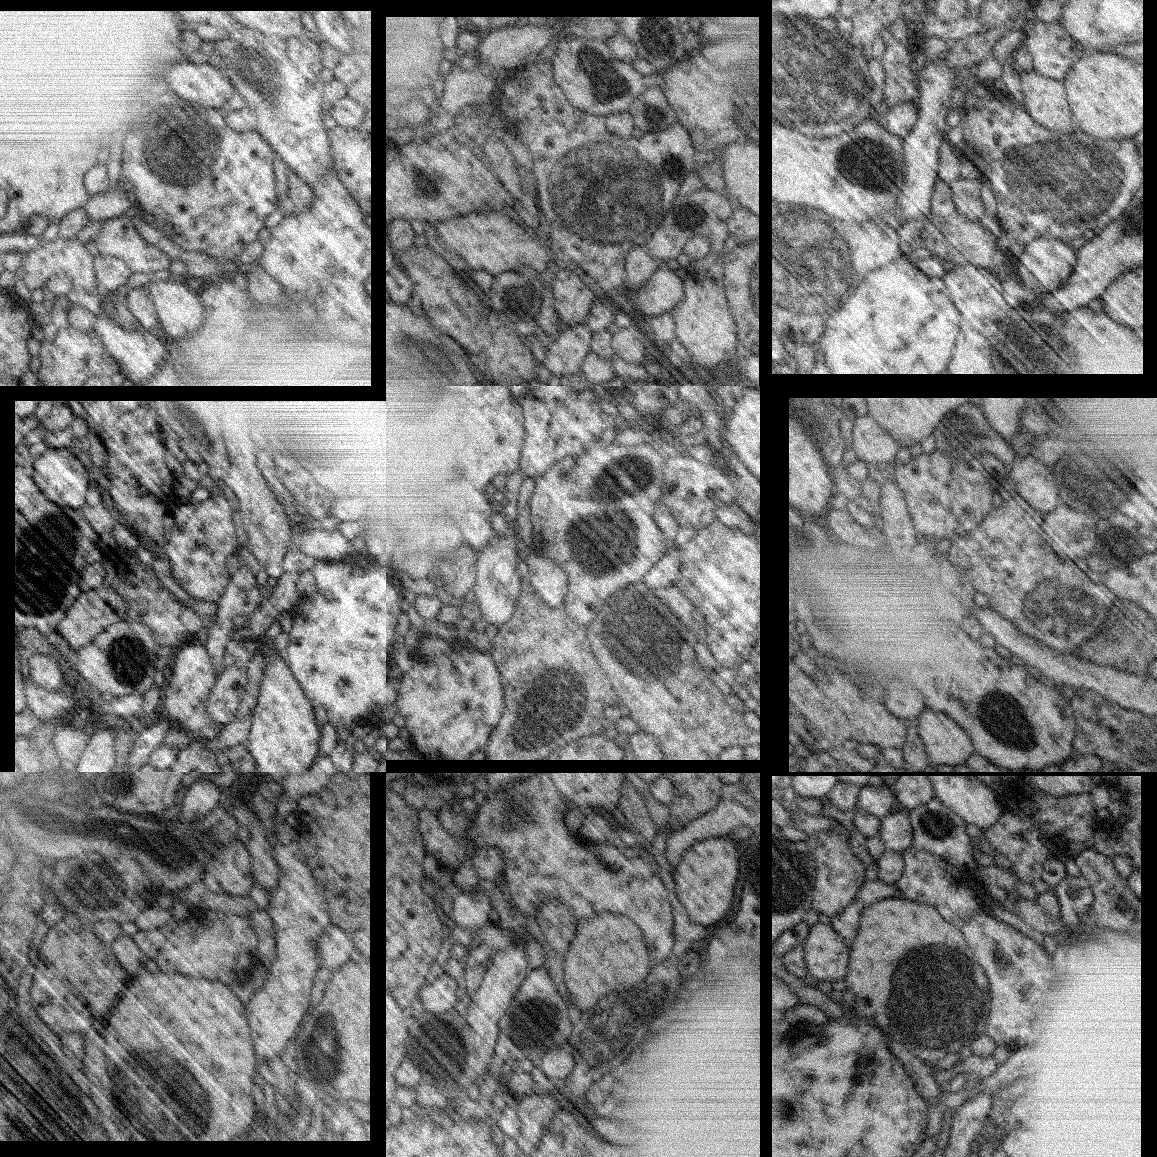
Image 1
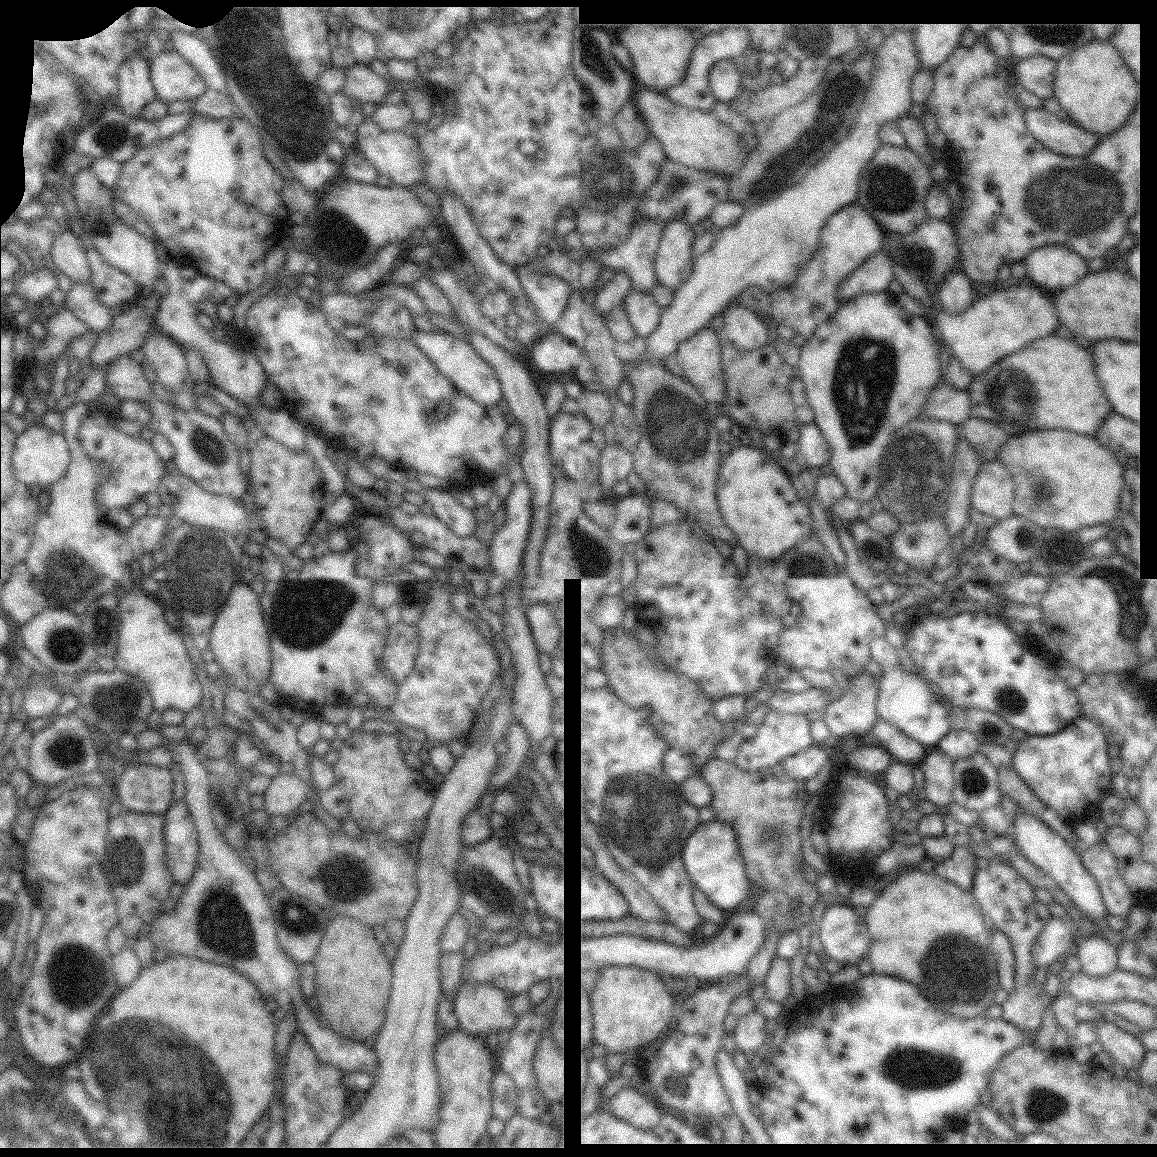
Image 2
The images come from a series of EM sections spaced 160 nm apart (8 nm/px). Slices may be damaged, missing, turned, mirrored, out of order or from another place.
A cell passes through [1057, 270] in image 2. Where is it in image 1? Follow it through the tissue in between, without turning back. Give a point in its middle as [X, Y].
[1046, 264]

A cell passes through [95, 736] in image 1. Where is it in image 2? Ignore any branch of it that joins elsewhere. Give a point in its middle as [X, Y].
[61, 750]

